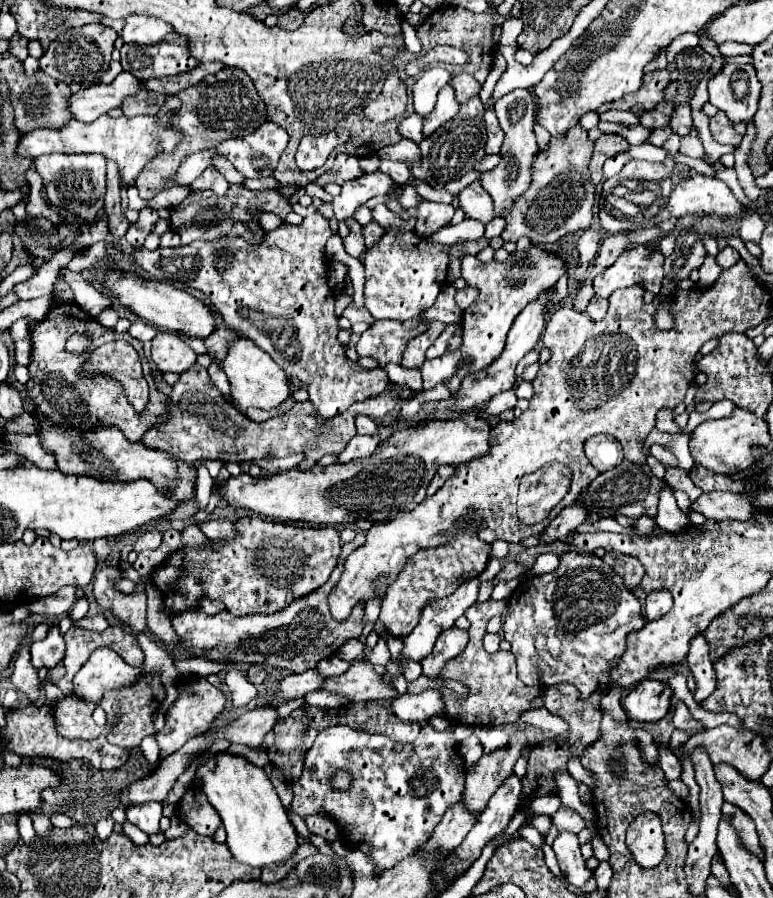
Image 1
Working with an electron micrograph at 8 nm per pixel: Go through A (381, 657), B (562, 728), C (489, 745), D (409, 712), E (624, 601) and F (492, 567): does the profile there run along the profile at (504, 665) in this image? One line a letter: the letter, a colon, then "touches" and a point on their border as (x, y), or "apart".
A: apart
B: touches (521, 713)
C: touches (493, 726)
D: touches (431, 689)
E: touches (519, 677)
F: apart

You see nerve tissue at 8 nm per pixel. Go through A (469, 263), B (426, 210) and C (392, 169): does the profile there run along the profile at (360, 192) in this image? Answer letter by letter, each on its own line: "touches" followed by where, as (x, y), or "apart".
A: apart
B: apart
C: touches (388, 175)

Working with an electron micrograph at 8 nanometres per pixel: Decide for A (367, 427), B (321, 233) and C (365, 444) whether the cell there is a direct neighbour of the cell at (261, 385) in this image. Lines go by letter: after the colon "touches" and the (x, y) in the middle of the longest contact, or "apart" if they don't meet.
A: apart
B: touches (270, 357)
C: apart

